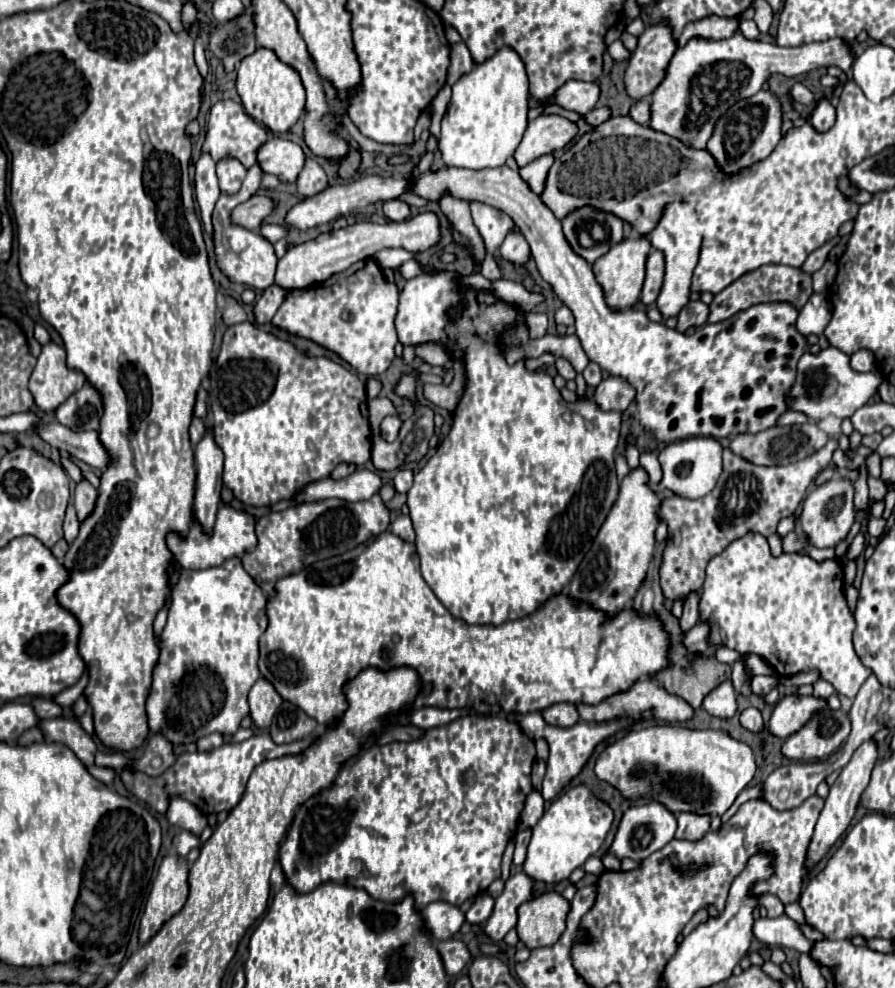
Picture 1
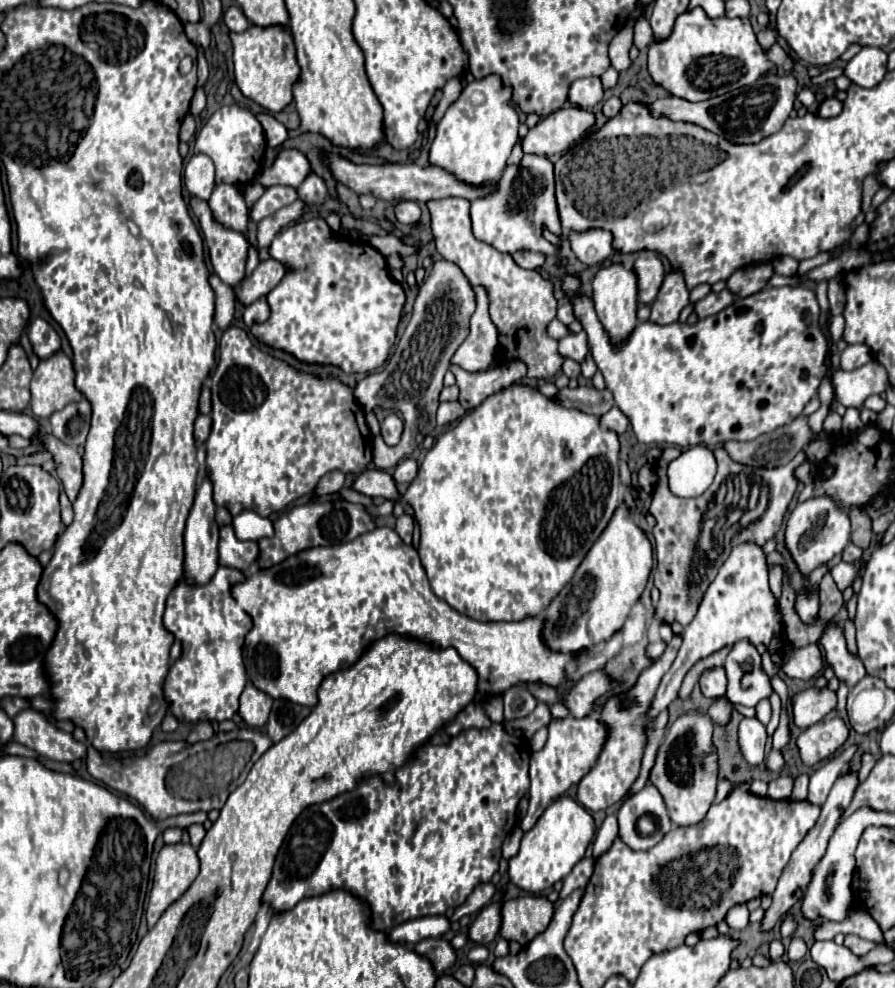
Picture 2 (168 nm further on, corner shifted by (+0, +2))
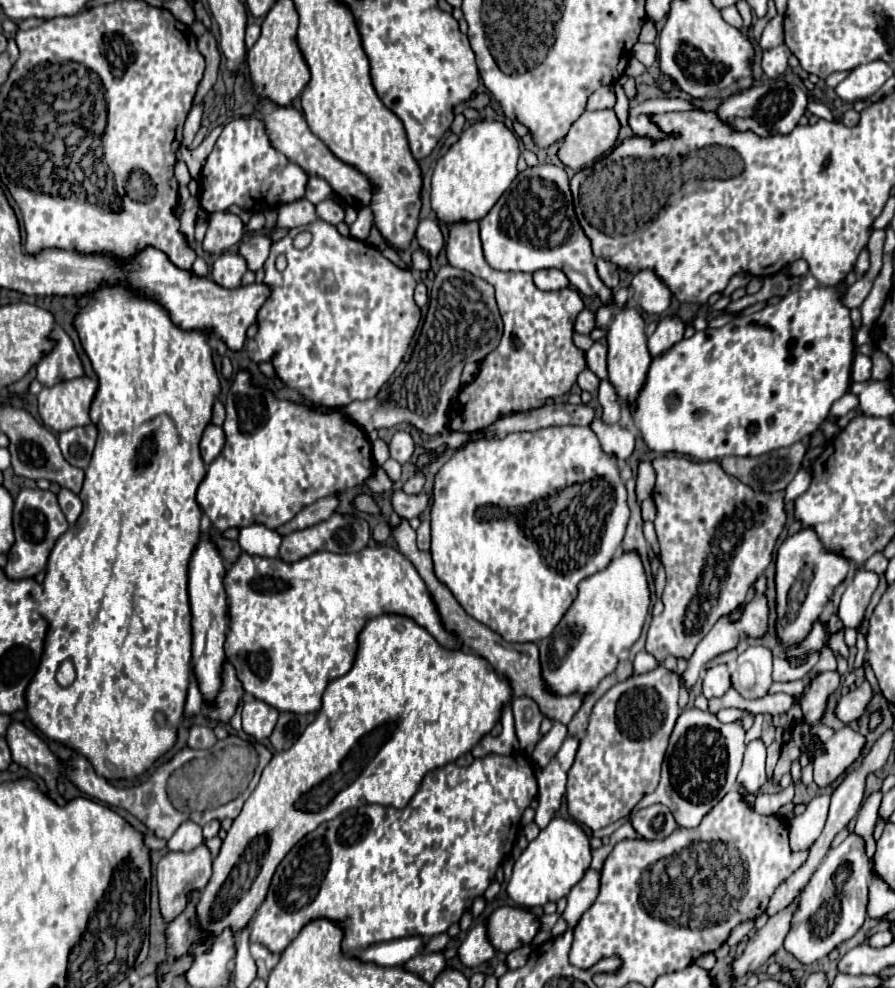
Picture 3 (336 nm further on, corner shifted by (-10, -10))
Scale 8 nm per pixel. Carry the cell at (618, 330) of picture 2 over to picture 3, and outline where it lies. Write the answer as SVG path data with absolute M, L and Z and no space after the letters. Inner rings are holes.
M624 306L614 314L614 320L608 328L608 380L612 382L612 386L618 392L618 398L626 404L630 404L634 400L634 396L638 394L638 390L644 384L648 366L650 366L650 350L646 344L646 334L644 334L644 320L640 316L640 312L632 306Z

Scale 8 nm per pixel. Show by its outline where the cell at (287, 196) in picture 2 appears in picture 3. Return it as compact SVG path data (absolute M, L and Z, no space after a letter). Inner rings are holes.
M306 198L282 204L278 208L278 228L298 228L298 226L306 226L310 222L314 222L316 210L314 204L308 202Z

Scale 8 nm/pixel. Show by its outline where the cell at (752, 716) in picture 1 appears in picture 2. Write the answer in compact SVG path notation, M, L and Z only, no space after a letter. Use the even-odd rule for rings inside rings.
M742 718L738 728L738 746L742 756L752 766L764 764L764 744L766 744L766 728L756 718Z

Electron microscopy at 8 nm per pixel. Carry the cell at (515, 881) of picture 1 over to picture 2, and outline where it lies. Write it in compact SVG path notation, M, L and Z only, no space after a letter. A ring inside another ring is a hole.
M500 902L484 906L468 928L468 940L474 944L490 944L500 932Z

